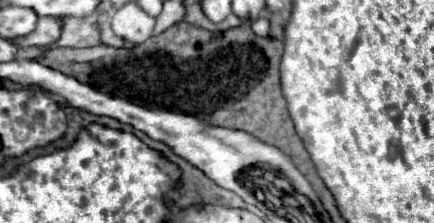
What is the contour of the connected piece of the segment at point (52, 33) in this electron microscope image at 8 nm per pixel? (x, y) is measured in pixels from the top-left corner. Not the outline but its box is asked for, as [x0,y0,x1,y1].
[16,16,60,46]

